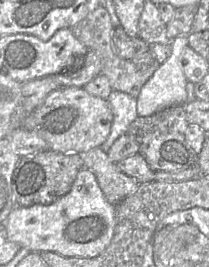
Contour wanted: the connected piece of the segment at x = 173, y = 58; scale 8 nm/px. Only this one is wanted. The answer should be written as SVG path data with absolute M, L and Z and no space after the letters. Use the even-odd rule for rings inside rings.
M180 35L170 41L171 54L157 68L143 85L137 97L139 117L151 116L166 108L184 105L187 102L186 79L180 56L188 46L187 35Z

